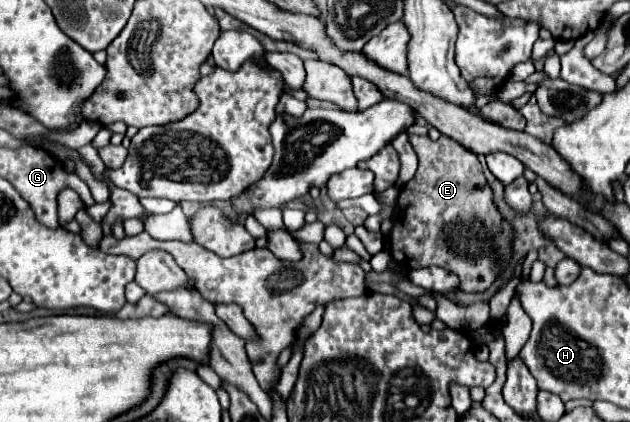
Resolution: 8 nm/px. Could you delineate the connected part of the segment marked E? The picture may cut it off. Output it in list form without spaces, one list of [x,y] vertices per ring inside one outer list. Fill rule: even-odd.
[[[409,134],[409,142],[419,156],[419,170],[413,180],[399,188],[391,214],[393,228],[389,234],[389,252],[393,260],[407,270],[441,266],[459,278],[463,292],[485,292],[507,266],[505,260],[511,258],[511,228],[493,206],[491,188],[487,186],[477,154],[447,136],[433,142],[429,136]]]

